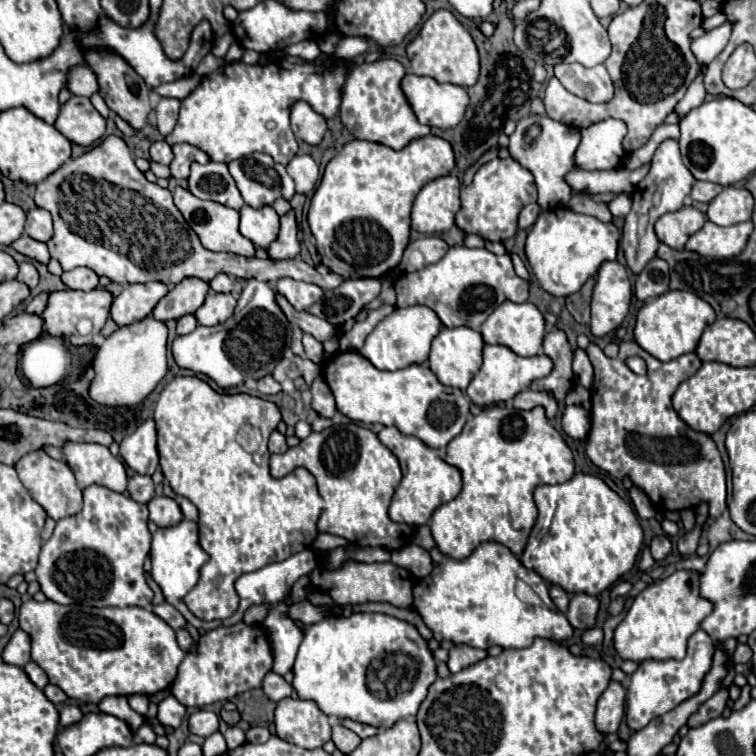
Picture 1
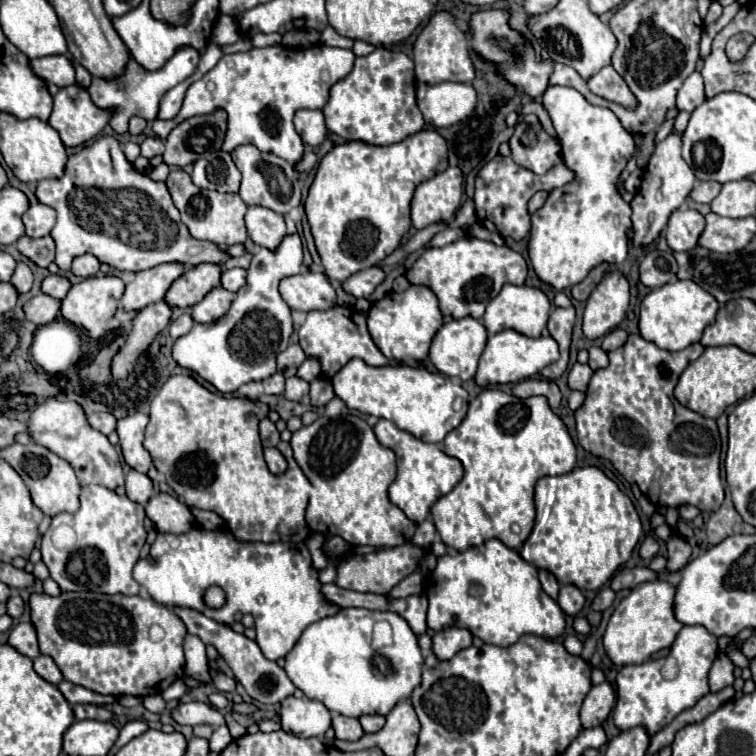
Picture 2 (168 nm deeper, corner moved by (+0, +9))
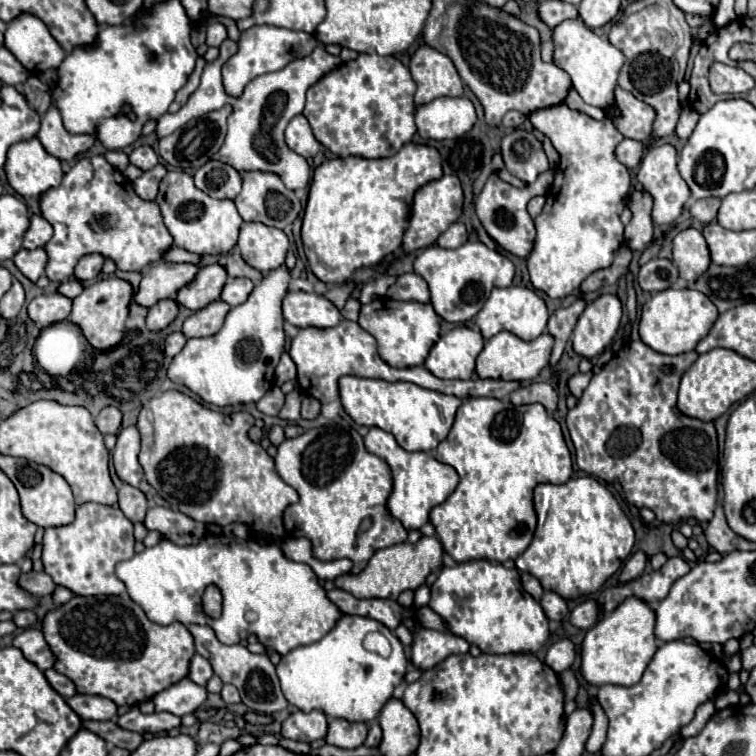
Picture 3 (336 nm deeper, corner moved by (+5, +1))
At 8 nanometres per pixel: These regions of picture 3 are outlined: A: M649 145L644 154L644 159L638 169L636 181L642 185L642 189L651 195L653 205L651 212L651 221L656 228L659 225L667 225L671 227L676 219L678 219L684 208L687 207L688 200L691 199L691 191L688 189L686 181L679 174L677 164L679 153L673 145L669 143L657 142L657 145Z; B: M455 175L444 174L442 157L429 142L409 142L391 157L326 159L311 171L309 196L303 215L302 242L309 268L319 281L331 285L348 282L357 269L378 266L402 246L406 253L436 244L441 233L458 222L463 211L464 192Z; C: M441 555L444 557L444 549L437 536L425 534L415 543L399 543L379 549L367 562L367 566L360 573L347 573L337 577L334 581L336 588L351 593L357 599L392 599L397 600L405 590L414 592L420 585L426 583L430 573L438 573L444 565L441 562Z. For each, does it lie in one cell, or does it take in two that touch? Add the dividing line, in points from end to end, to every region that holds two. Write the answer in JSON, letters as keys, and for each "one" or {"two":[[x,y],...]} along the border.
{"A":"one","B":{"two":[[444,175],[423,184],[414,193],[409,219],[401,239],[402,245]]},"C":"one"}

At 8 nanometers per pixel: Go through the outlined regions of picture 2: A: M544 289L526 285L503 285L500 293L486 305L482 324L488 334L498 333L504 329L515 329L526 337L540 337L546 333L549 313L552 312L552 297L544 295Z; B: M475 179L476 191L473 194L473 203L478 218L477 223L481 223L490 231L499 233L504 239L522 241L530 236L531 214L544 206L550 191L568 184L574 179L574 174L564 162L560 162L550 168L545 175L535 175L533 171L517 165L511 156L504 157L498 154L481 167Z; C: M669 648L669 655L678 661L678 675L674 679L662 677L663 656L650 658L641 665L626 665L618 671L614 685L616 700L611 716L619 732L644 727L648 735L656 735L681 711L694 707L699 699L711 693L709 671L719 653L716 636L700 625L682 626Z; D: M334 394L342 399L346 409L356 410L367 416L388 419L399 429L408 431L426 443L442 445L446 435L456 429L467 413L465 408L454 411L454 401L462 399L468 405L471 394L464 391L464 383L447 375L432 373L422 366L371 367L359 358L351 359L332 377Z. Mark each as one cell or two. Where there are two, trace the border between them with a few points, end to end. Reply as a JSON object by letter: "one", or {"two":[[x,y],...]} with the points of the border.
{"A":"one","B":{"two":[[549,193],[545,190],[538,190],[528,200],[527,211],[530,214]]},"C":"one","D":"one"}

